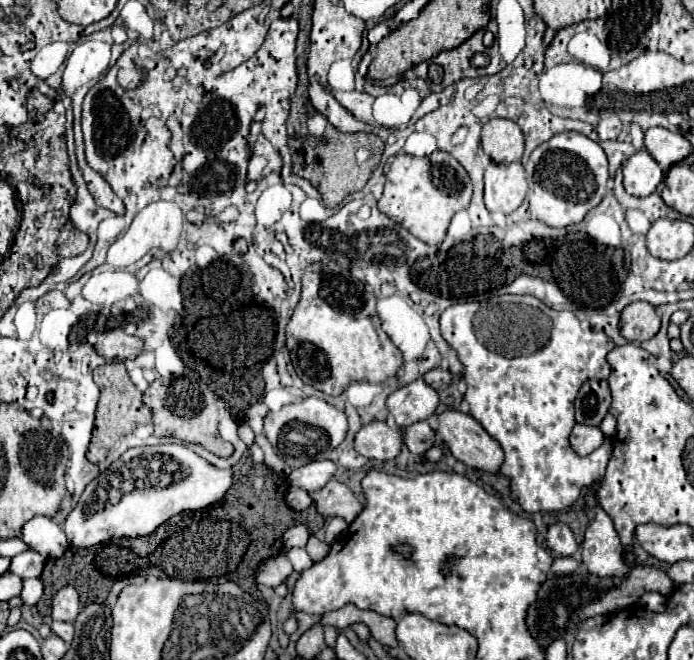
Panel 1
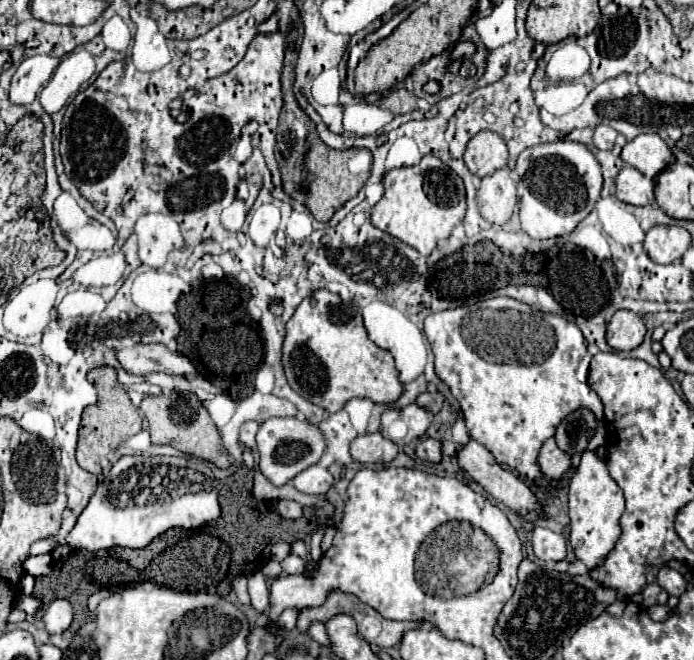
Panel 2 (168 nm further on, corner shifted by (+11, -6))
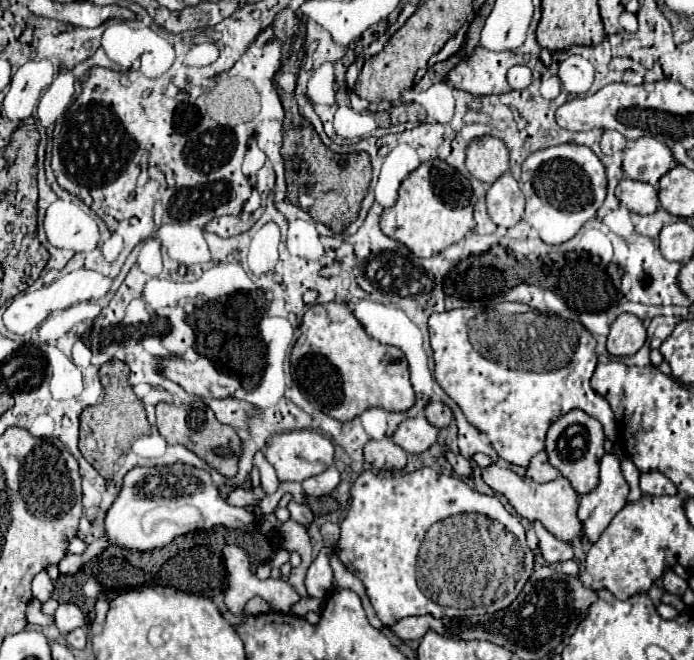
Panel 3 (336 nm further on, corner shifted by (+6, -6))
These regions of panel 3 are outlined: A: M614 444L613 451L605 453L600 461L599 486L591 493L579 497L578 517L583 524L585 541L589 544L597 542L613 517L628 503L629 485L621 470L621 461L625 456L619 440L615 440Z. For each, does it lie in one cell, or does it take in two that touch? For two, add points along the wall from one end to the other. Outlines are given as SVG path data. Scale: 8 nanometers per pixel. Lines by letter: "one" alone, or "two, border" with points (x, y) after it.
A: one

